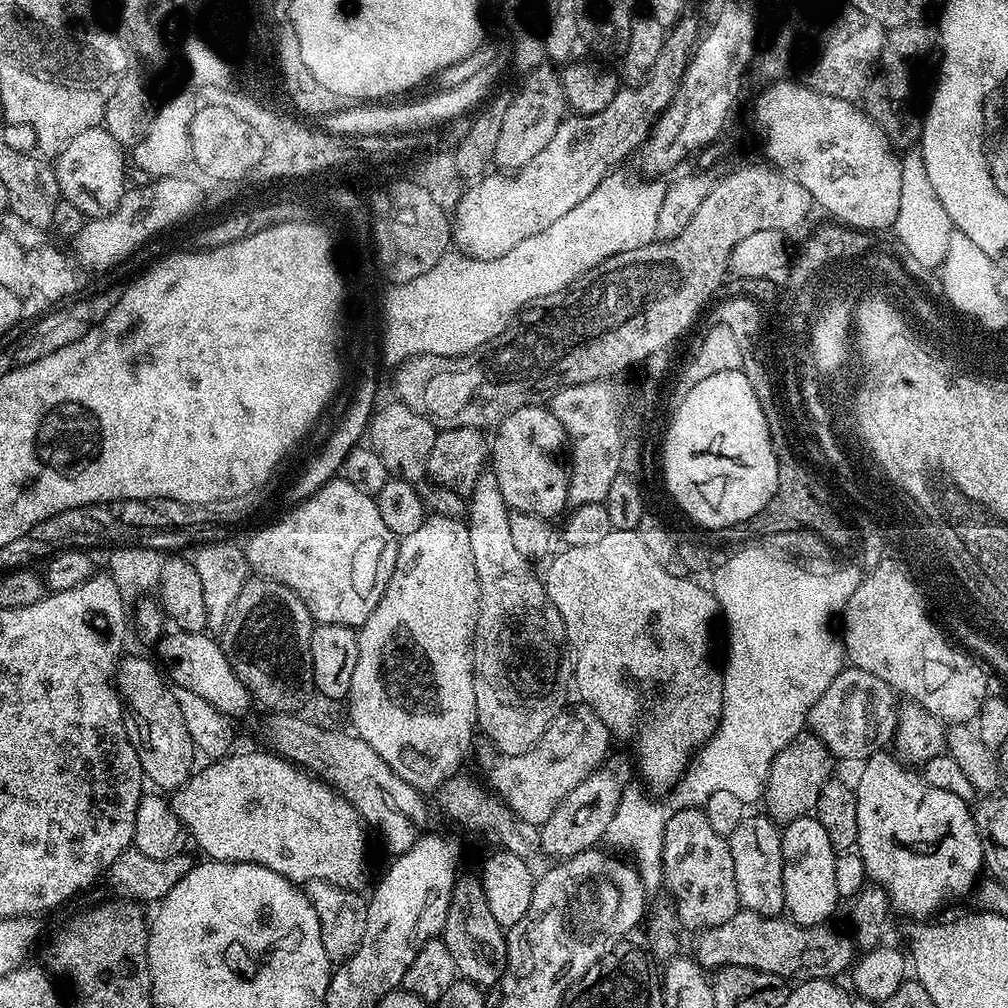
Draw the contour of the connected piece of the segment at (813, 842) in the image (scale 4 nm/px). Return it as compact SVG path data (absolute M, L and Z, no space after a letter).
M815 815L799 816L783 825L780 841L784 859L782 890L787 915L796 924L811 928L815 924L828 924L841 897L838 886L834 886L834 862L838 853L830 842L830 834L826 834L826 826L822 826Z

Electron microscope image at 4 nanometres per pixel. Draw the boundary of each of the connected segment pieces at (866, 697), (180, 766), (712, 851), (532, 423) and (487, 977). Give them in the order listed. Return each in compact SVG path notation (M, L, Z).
M846 666L826 686L822 698L814 702L808 712L807 727L817 736L837 761L863 761L881 747L883 740L891 741L896 735L898 719L897 693L874 674L861 668Z
M125 655L117 667L114 683L120 703L124 705L124 725L136 745L145 777L160 788L175 790L192 775L192 763L198 760L198 753L190 738L190 730L186 730L182 710L178 710L175 691L165 673L157 668L144 656Z
M703 807L678 808L669 815L662 842L662 866L662 881L668 887L667 895L674 901L676 913L685 929L688 927L703 930L722 926L724 922L730 922L736 912L741 911L738 882L734 882L734 854L726 837L710 826Z
M539 403L514 410L496 425L490 440L490 472L498 478L498 490L512 512L534 514L552 522L568 503L569 469L556 461L552 448L565 447L566 437L562 422L554 418L551 407L540 408Z
M463 875L457 879L442 939L456 964L457 973L463 979L474 981L483 988L495 987L507 959L507 937L491 913L477 877Z

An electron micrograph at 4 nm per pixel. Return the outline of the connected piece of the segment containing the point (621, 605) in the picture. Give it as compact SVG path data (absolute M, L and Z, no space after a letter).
M613 530L594 546L565 547L563 551L560 553L557 551L547 561L548 569L542 572L542 579L546 594L552 605L558 610L564 623L564 633L568 636L568 647L574 665L575 691L576 688L580 691L581 698L579 699L605 723L608 731L617 741L618 739L628 740L632 736L632 744L636 747L634 764L638 769L638 776L649 784L647 787L653 793L664 791L667 793L679 784L684 776L684 771L692 763L696 753L716 733L716 728L720 725L720 715L724 713L724 677L718 664L712 661L712 619L715 616L717 619L718 616L716 598L705 585L703 588L702 585L695 584L688 576L666 574L666 570L662 570L662 566L658 566L658 562L654 562L650 550L646 550L642 538L635 531Z

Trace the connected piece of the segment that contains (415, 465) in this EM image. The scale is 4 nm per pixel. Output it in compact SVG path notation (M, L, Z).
M393 402L385 408L377 407L372 413L366 431L367 443L382 458L389 477L397 480L423 481L428 474L430 450L434 450L434 438L438 429L427 420L423 412L416 412L410 406Z

